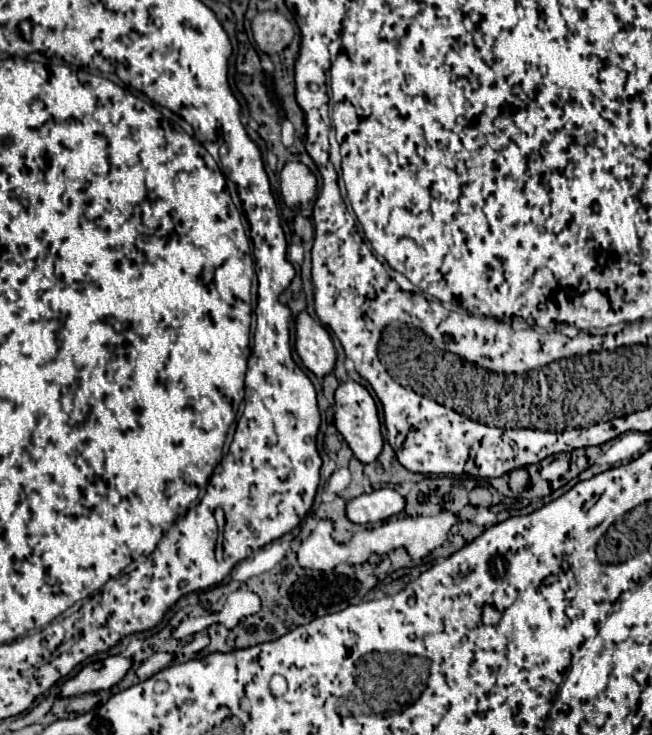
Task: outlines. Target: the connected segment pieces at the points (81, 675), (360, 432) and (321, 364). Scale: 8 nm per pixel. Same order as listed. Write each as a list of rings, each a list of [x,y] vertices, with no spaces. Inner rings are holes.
[[[109,655],[107,659],[87,663],[75,677],[63,683],[59,695],[71,697],[71,695],[81,695],[81,693],[111,689],[125,677],[131,665],[133,665],[133,659],[123,657],[123,655]]]
[[[351,379],[347,383],[339,385],[339,389],[335,391],[335,425],[361,463],[373,463],[379,457],[379,453],[383,449],[379,411],[377,411],[375,399],[363,385],[359,385]]]
[[[307,311],[297,315],[297,333],[295,333],[295,349],[303,361],[303,365],[315,373],[319,379],[327,377],[335,369],[335,347],[325,331],[325,327],[311,319]]]

